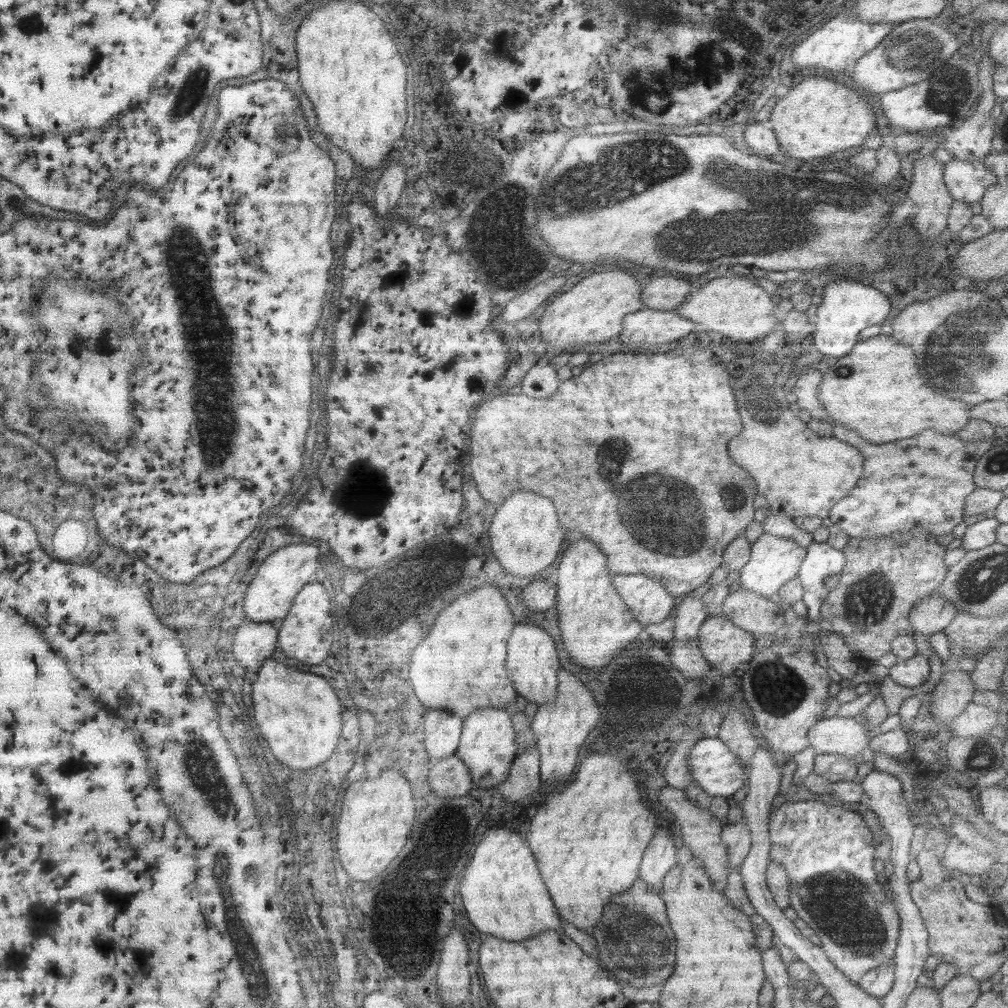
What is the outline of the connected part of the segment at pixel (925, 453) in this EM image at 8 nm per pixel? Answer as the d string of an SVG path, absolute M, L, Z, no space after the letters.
M815 369L803 372L790 391L795 396L795 403L810 418L827 420L832 425L832 438L857 448L865 462L860 480L831 507L828 518L832 524L841 528L849 539L881 538L914 528L920 528L935 538L949 534L963 520L965 498L976 487L972 481L976 460L993 446L996 438L969 443L954 435L941 435L925 428L912 438L899 442L867 444L857 438L857 434L835 424L835 420L828 420L817 401L821 378Z

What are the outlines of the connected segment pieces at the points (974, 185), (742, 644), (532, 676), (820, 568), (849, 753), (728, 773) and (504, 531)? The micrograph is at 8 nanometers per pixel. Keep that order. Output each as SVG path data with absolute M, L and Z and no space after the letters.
M952 158L942 164L942 181L952 201L970 205L979 203L996 178L982 161Z
M721 614L711 617L707 616L698 628L695 641L701 652L701 657L721 676L729 676L739 664L747 663L754 652L754 636L737 628Z
M516 623L508 636L505 656L504 667L517 695L538 707L554 701L560 666L555 644L543 629L529 623Z
M811 542L805 552L796 577L802 588L801 603L805 606L805 615L815 624L819 620L821 603L828 593L823 582L841 572L844 556L827 542Z
M833 715L829 718L823 718L813 723L806 732L808 746L813 748L813 752L827 754L834 752L845 752L845 757L856 759L855 754L864 752L863 748L867 746L867 735L865 728L859 724L859 718L841 718Z
M717 737L694 742L686 763L692 782L711 797L725 799L745 782L745 766Z
M517 492L503 502L489 524L489 546L493 546L494 560L503 568L506 578L530 578L543 572L555 560L563 532L559 530L553 504L547 498L529 492Z

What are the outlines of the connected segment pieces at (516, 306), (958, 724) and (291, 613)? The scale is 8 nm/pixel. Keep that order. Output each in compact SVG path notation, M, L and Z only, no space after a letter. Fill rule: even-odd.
M547 278L545 282L539 282L537 286L517 294L515 298L511 298L501 312L503 322L513 324L523 320L525 316L529 316L539 304L543 304L547 298L551 298L561 286L563 286L563 278Z
M972 701L950 722L948 731L951 735L973 737L990 732L996 725L996 711Z
M320 582L304 584L293 597L287 614L281 619L276 632L276 646L289 658L303 664L319 664L327 656L333 642L333 618L330 612L329 596Z

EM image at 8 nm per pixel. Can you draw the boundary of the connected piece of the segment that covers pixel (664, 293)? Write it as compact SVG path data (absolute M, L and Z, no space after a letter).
M665 273L647 284L643 282L642 286L645 286L640 290L643 307L659 312L673 311L691 292L689 282Z

